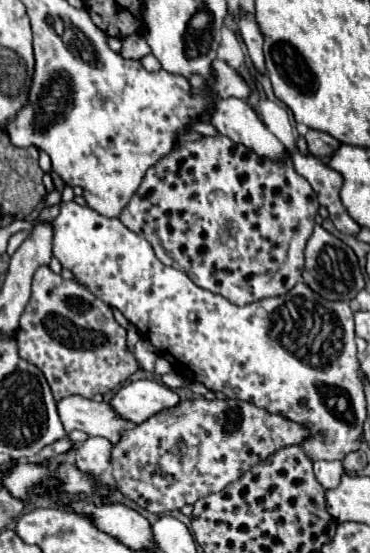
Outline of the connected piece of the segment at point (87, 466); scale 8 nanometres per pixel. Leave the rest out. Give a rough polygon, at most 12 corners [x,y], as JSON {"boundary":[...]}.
{"boundary":[[88,437],[76,451],[76,467],[102,475],[112,443]]}

